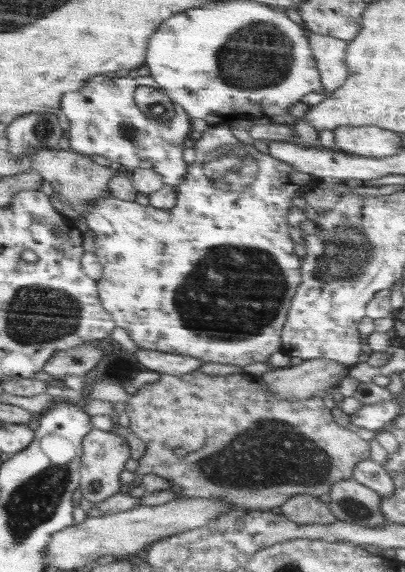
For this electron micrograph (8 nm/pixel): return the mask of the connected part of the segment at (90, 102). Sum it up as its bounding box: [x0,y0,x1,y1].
[61,73,192,187]

